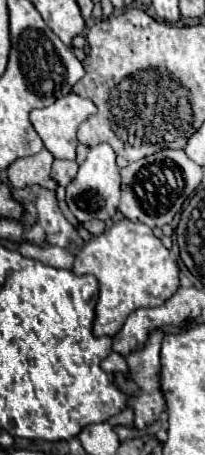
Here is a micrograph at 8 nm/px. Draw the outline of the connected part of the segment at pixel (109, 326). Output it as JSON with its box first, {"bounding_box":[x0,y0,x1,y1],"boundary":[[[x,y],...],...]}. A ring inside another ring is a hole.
{"bounding_box":[73,219,179,335],"boundary":[[[129,219],[117,221],[111,229],[87,241],[73,263],[75,275],[95,275],[99,281],[99,301],[95,307],[93,335],[115,335],[127,315],[139,307],[163,305],[179,287],[177,263],[163,243],[151,233],[151,227]]]}

